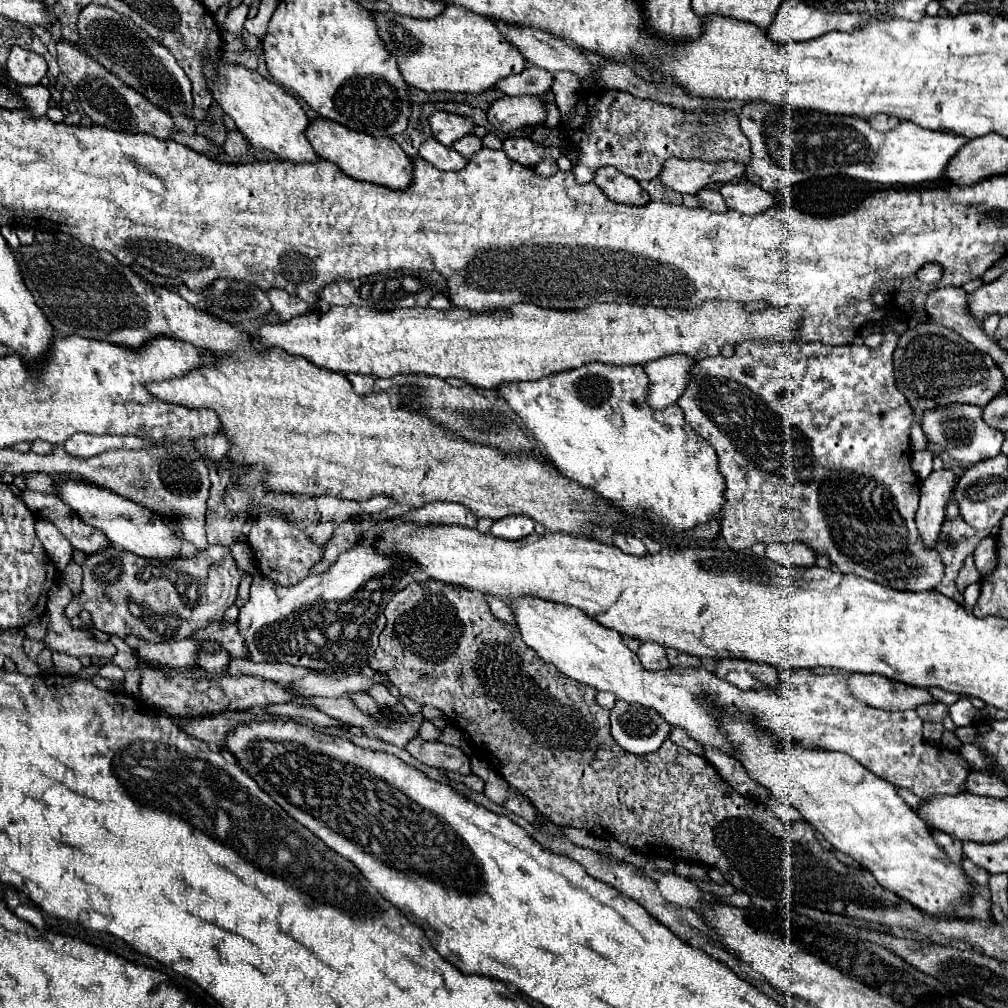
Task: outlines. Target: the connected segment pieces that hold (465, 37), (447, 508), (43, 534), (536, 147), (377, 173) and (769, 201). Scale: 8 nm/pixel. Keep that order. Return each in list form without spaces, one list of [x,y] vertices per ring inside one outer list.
[[[448,4],[440,16],[428,20],[396,12],[372,12],[372,18],[378,26],[380,40],[384,40],[384,48],[388,48],[388,54],[396,58],[404,82],[426,92],[482,92],[494,88],[500,78],[522,72],[526,68],[526,60],[520,56],[520,52],[500,36],[500,32],[488,18],[476,16],[474,12],[468,12],[466,8],[460,8],[456,4]]]
[[[448,502],[426,504],[422,508],[406,512],[404,518],[416,520],[416,522],[422,522],[422,524],[424,522],[462,524],[462,526],[470,526],[470,528],[474,528],[478,524],[478,518],[472,516],[472,512],[468,512],[468,508],[464,508],[462,504],[448,504]]]
[[[38,520],[36,524],[36,534],[42,542],[42,546],[46,548],[50,560],[56,564],[56,568],[64,570],[68,566],[68,562],[72,560],[72,544],[60,534],[60,530],[50,524],[50,522],[44,522],[44,520]]]
[[[506,138],[502,150],[506,152],[506,156],[510,160],[520,162],[522,166],[530,166],[530,168],[534,168],[544,158],[556,160],[560,156],[560,148],[540,146],[540,144],[534,144],[532,140],[528,140],[528,138]]]
[[[328,118],[314,120],[308,126],[306,136],[308,136],[310,144],[316,148],[316,152],[320,152],[320,158],[334,162],[344,174],[348,174],[356,180],[386,186],[390,190],[406,190],[412,184],[412,170],[414,170],[412,158],[388,136],[374,138],[364,132],[348,130],[346,126],[332,122]]]
[[[752,182],[722,184],[720,194],[730,210],[738,210],[742,214],[760,214],[774,204],[774,196]]]

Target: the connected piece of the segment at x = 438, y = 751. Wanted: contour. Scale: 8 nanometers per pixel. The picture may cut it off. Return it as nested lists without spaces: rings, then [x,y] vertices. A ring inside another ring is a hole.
[[[420,736],[414,738],[406,750],[422,764],[442,768],[446,772],[456,772],[456,774],[470,774],[470,758],[454,746],[442,744],[442,742],[426,742]]]

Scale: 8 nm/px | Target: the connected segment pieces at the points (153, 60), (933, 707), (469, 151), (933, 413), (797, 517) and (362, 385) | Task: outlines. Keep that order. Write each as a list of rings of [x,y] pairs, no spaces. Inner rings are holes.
[[[86,6],[78,20],[78,30],[82,36],[82,50],[100,62],[108,72],[122,78],[130,88],[140,92],[150,102],[158,104],[172,116],[188,114],[192,110],[192,88],[184,70],[176,64],[176,58],[152,40],[140,26],[130,18],[116,14],[104,6]]]
[[[936,702],[936,704],[924,704],[924,706],[916,708],[916,712],[926,722],[942,722],[946,718],[946,714],[948,714],[948,706],[940,704],[940,702]]]
[[[468,134],[468,136],[460,138],[460,140],[454,144],[454,150],[456,150],[458,154],[462,154],[466,160],[468,160],[472,154],[476,154],[480,148],[482,148],[482,142],[480,142],[480,138],[478,138],[476,134]]]
[[[948,404],[934,410],[926,410],[922,420],[922,430],[928,442],[938,444],[942,450],[946,450],[962,468],[998,456],[1000,446],[1004,442],[1004,434],[998,432],[996,428],[990,428],[982,420],[982,408],[976,408],[972,404]]]
[[[888,332],[884,342],[878,348],[856,346],[856,344],[840,344],[830,346],[822,342],[808,344],[760,344],[760,342],[744,342],[736,346],[734,356],[714,356],[700,360],[690,370],[690,380],[684,394],[678,400],[678,406],[684,410],[686,422],[706,438],[720,460],[720,472],[726,476],[726,504],[722,508],[722,536],[732,550],[750,548],[754,542],[772,544],[772,542],[804,542],[818,556],[826,556],[834,566],[844,574],[856,574],[866,580],[878,582],[882,586],[894,590],[912,590],[912,592],[928,592],[934,590],[944,576],[944,564],[934,548],[924,548],[924,540],[920,540],[916,528],[916,508],[920,500],[920,478],[910,468],[912,446],[910,446],[910,426],[912,426],[912,408],[906,396],[898,390],[892,368],[892,354],[898,344],[898,334]]]
[[[348,374],[346,378],[352,382],[356,394],[368,394],[374,388],[374,378],[368,374]]]

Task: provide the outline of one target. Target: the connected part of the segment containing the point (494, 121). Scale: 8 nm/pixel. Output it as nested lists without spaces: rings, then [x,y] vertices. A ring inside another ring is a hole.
[[[502,96],[488,106],[486,118],[492,128],[500,132],[510,132],[528,124],[536,126],[536,122],[546,120],[546,114],[538,96]]]

